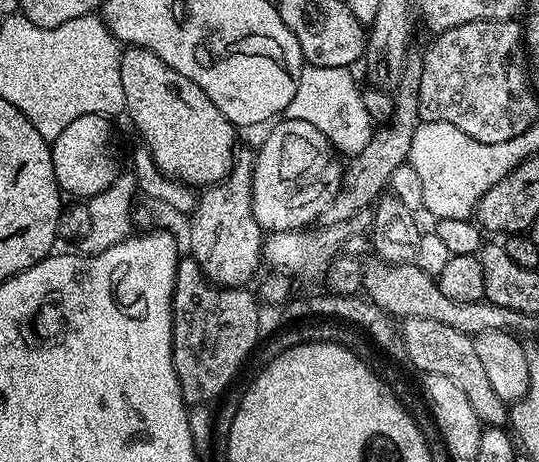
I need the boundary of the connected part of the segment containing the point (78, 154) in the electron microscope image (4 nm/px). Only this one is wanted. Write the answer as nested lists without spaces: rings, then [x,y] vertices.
[[[84,114],[68,122],[68,126],[60,130],[60,138],[50,144],[56,182],[67,197],[101,196],[118,181],[118,152],[114,149],[114,128],[110,124],[113,123],[102,114]]]

